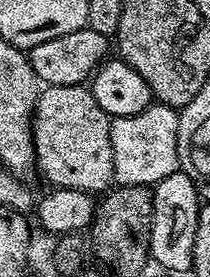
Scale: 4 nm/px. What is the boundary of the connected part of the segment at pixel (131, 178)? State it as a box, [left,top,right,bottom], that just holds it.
[110,103,179,187]

